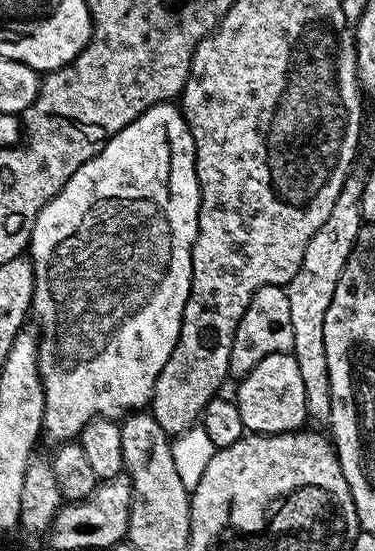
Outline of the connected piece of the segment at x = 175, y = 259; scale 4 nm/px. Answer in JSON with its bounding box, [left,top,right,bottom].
[27,101,201,444]

